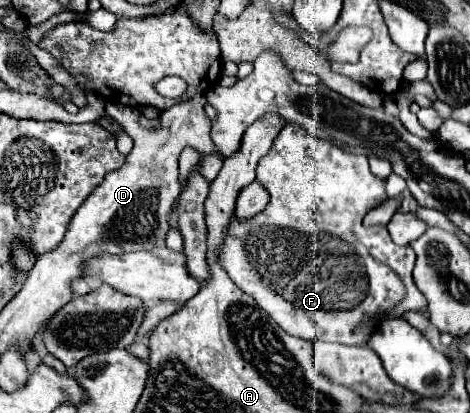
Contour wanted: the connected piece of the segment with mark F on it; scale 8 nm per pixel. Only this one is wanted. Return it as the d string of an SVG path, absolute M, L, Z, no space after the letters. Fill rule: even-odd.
M289 123L275 137L271 147L273 155L267 155L269 195L271 195L269 203L253 219L247 221L233 219L223 245L223 253L219 255L219 261L233 279L233 283L245 293L253 295L257 305L265 309L271 315L271 319L279 323L279 327L283 327L289 335L303 337L307 341L319 339L341 345L357 345L357 347L367 345L371 333L375 333L379 321L383 321L385 316L398 318L405 311L425 311L427 299L423 297L423 293L419 293L411 277L415 265L415 251L411 247L397 247L391 241L389 231L381 225L365 227L363 221L347 221L347 225L351 225L351 233L347 231L347 227L339 225L339 213L365 213L361 205L381 205L387 199L385 179L371 173L367 157L347 153L333 141L311 137L311 133L307 133L303 127ZM395 273L399 273L405 285L405 293Z

